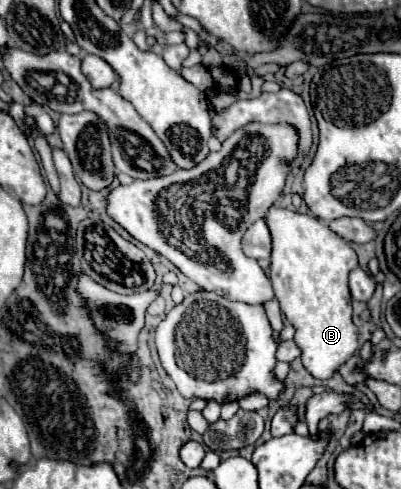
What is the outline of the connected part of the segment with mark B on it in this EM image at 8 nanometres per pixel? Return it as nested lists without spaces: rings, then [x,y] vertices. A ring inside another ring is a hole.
[[[271,206],[265,222],[273,238],[269,278],[285,318],[297,328],[295,342],[301,348],[305,370],[327,380],[357,350],[357,330],[351,322],[351,294],[347,276],[357,268],[357,252],[319,218]]]

